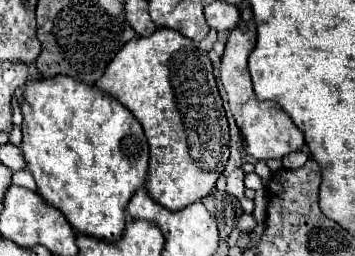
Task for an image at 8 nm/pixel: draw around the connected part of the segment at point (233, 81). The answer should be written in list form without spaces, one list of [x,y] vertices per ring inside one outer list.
[[[240,21],[238,27],[234,27],[226,41],[226,51],[222,55],[220,65],[220,79],[228,93],[230,111],[236,119],[236,125],[240,127],[240,133],[246,141],[246,151],[256,159],[282,159],[284,155],[292,151],[300,151],[304,145],[304,135],[298,131],[298,127],[292,123],[290,115],[274,101],[258,101],[252,89],[250,73],[248,73],[248,55],[252,53],[256,45],[256,23],[254,21]]]

